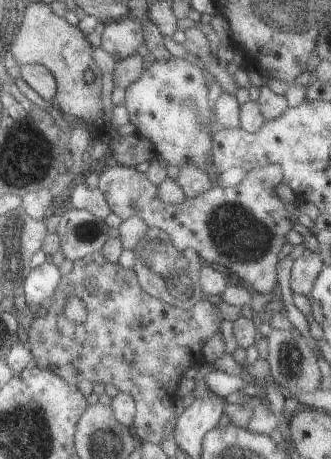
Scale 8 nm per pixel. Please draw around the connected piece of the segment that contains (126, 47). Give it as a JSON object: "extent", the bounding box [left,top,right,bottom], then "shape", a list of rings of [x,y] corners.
{"extent":[100,18,144,61],"shape":[[[129,18],[105,22],[100,36],[100,48],[116,61],[135,52],[144,41],[140,21]]]}

